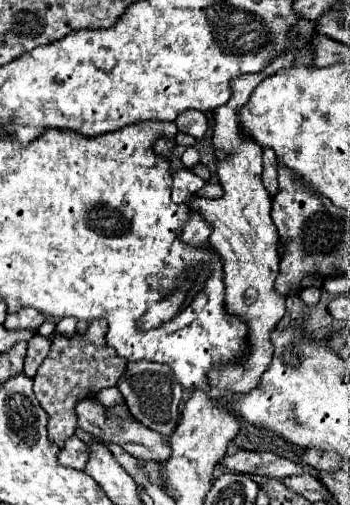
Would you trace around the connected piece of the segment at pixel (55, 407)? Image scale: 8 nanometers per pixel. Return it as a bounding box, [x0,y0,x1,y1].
[33,322,127,446]

